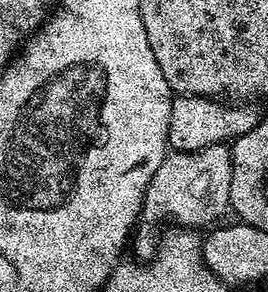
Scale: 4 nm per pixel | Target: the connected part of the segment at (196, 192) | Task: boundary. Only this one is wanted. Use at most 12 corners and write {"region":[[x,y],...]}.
{"region":[[231,147],[167,153],[133,241],[154,257],[161,228],[203,228],[230,210]]}

